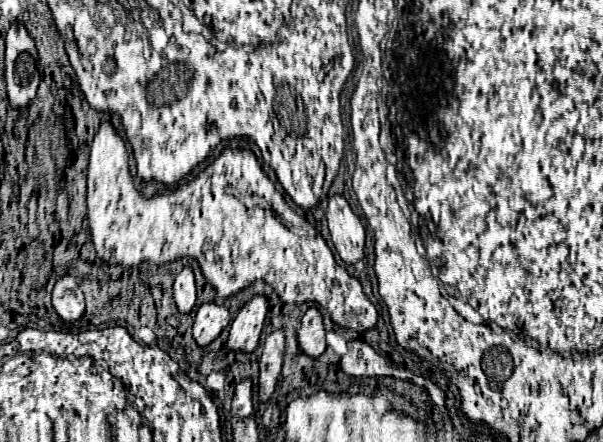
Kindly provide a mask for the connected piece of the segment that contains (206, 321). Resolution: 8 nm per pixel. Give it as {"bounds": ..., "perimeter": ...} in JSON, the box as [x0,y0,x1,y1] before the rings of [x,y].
{"bounds":[192,302,230,346],"perimeter":[[[214,302],[202,304],[194,316],[194,326],[192,326],[196,344],[208,346],[210,342],[214,342],[220,336],[220,332],[228,326],[228,322],[230,322],[230,312],[224,306],[218,306]]]}

